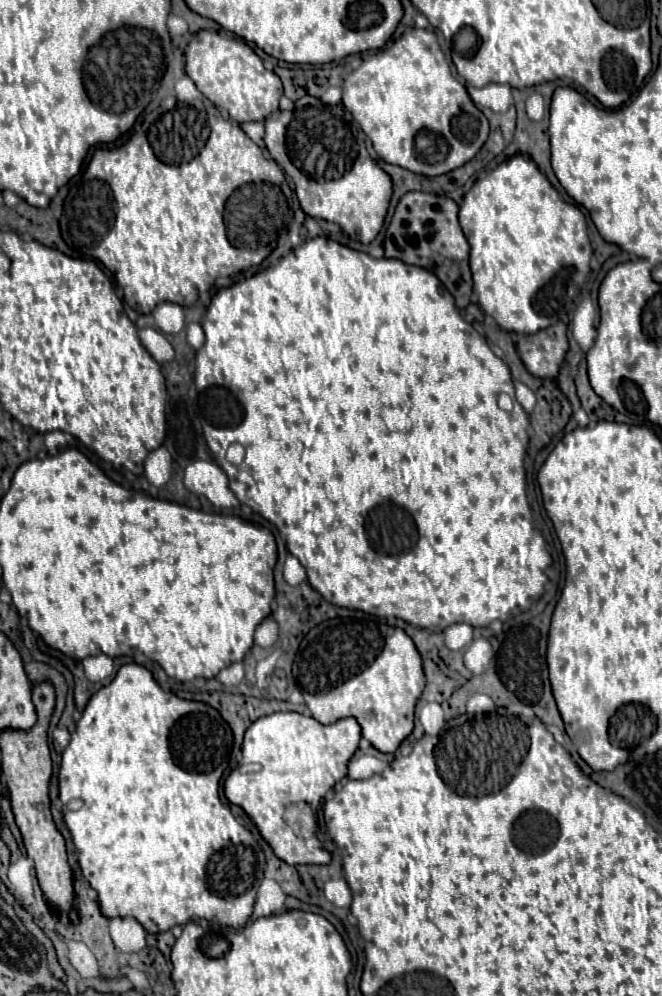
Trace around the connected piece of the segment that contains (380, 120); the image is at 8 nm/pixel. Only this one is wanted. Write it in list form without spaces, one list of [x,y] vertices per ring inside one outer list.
[[[412,29],[386,49],[371,51],[363,58],[361,54],[354,54],[345,59],[346,67],[351,68],[343,74],[342,101],[364,133],[372,139],[374,149],[384,161],[420,175],[444,175],[456,167],[462,167],[480,151],[488,137],[488,119],[470,101],[466,87],[452,75],[434,31]]]

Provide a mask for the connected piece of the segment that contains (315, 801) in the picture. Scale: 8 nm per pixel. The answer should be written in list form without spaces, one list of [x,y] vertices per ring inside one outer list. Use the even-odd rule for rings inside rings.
[[[272,713],[270,717],[260,717],[258,721],[254,721],[254,725],[250,725],[250,729],[244,735],[244,745],[242,745],[242,761],[238,763],[238,767],[228,775],[226,783],[224,783],[224,793],[228,797],[230,803],[240,805],[256,823],[260,835],[270,843],[270,847],[274,849],[274,853],[286,861],[288,865],[300,865],[300,863],[312,863],[312,865],[326,865],[330,863],[332,855],[324,849],[322,841],[318,837],[312,839],[300,839],[294,835],[294,831],[284,823],[282,815],[286,805],[290,803],[300,803],[306,801],[312,807],[318,807],[320,801],[324,799],[324,795],[348,773],[348,761],[354,755],[354,751],[358,749],[358,741],[360,741],[360,725],[358,721],[354,721],[354,717],[346,717],[340,719],[332,725],[322,725],[318,723],[314,717],[310,715],[302,715],[302,713]]]

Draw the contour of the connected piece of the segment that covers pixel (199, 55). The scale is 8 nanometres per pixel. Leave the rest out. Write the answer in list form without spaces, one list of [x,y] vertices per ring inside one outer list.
[[[200,31],[188,45],[186,73],[214,105],[224,107],[238,123],[264,121],[278,109],[282,97],[280,77],[274,71],[268,71],[254,49],[240,37]]]

